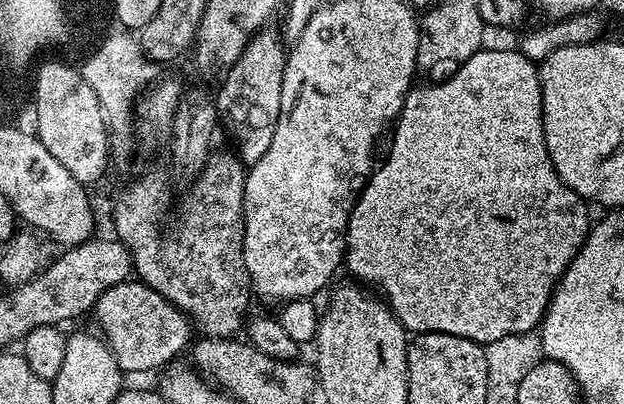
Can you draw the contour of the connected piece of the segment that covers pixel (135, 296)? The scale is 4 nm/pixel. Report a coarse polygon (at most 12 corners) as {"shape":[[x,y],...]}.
{"shape":[[140,281],[95,308],[122,372],[168,368],[191,320]]}

